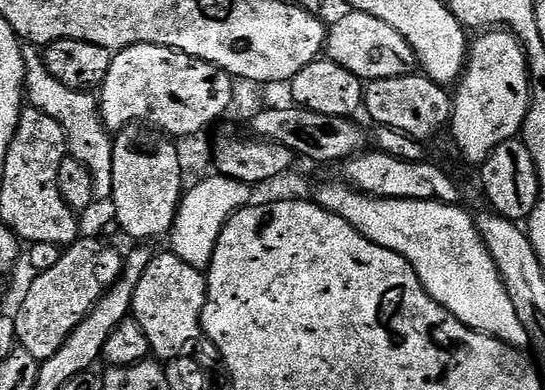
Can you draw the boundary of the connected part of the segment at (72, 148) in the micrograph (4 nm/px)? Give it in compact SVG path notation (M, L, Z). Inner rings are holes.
M27 45L23 49L23 56L26 64L24 94L29 105L60 122L61 128L66 132L67 151L73 159L80 161L90 171L95 199L100 202L111 199L113 145L109 129L102 122L97 97L84 90L70 89L54 78L46 66L43 51L37 45Z

